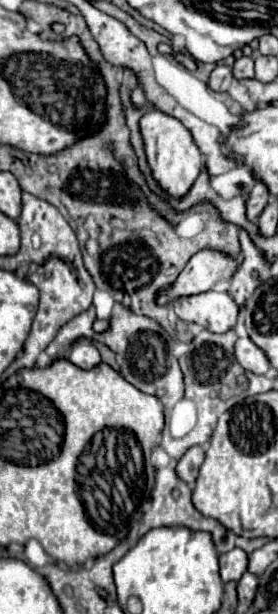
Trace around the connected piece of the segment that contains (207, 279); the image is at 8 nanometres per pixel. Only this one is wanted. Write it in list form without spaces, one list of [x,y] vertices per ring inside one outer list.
[[[199,250],[179,274],[177,282],[163,290],[159,302],[169,302],[179,296],[201,294],[215,288],[221,280],[229,280],[239,268],[241,258],[223,254],[219,250]]]

